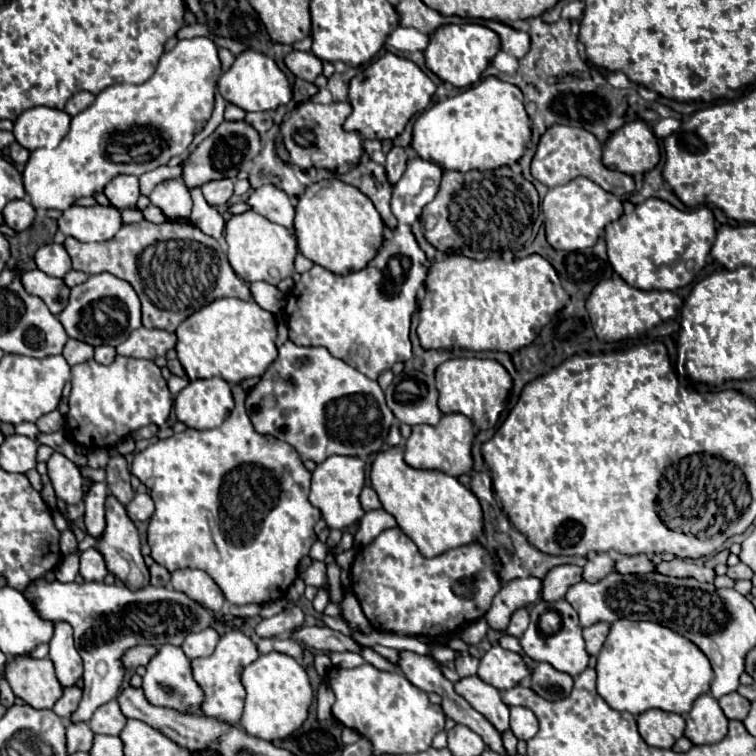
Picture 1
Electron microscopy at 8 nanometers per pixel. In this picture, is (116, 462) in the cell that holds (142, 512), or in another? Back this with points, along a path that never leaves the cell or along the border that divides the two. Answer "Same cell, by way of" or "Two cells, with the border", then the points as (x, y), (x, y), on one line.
Two cells, with the border (125, 506), (127, 505), (127, 503), (129, 503), (129, 501), (131, 501), (131, 499), (133, 499), (133, 497), (136, 495), (136, 492)

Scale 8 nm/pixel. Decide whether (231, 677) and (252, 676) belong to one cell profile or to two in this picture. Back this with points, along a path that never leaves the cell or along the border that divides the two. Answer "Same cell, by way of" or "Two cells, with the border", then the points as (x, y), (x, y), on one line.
Two cells, with the border (240, 727), (246, 697), (241, 675), (245, 667), (256, 661), (260, 654)

